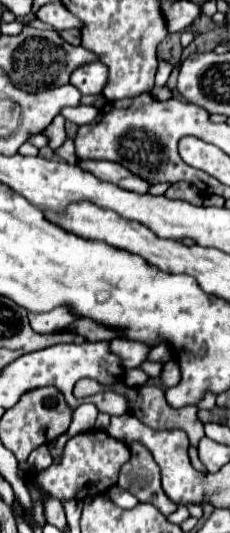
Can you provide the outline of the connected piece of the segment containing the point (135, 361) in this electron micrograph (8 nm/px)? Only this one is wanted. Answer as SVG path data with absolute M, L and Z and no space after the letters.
M115 338L111 340L113 352L123 360L125 368L137 368L147 360L147 354L151 350L149 344L137 342L137 340L127 340L127 338Z

